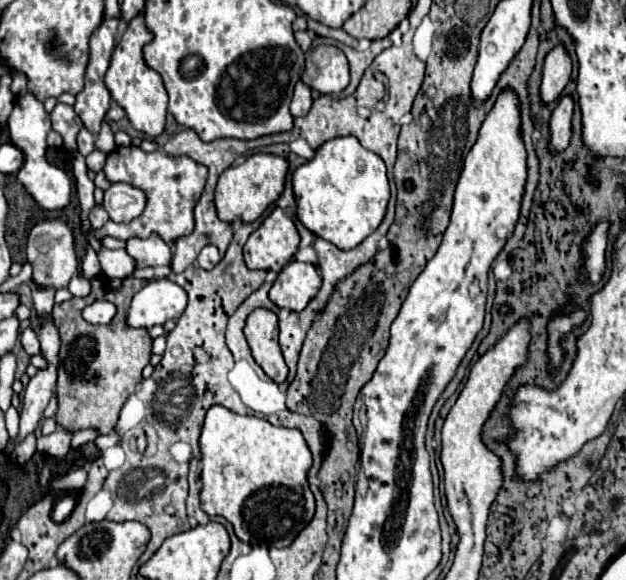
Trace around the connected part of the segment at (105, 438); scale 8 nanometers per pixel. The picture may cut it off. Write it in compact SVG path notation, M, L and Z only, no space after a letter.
M111 433L108 435L99 435L95 440L94 443L99 448L101 452L104 452L110 447L117 445L120 441L120 436L116 433Z

